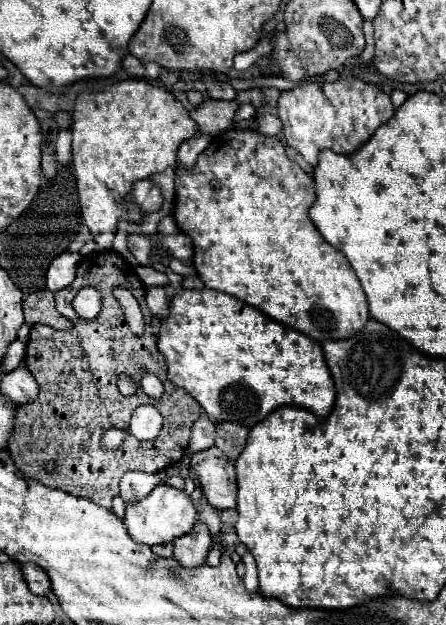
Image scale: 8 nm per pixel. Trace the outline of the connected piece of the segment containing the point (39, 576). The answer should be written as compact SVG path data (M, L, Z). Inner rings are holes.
M20 564L20 566L24 570L24 578L26 578L30 590L36 596L46 596L52 590L48 574L44 570L40 570L40 566L36 566L36 564Z

